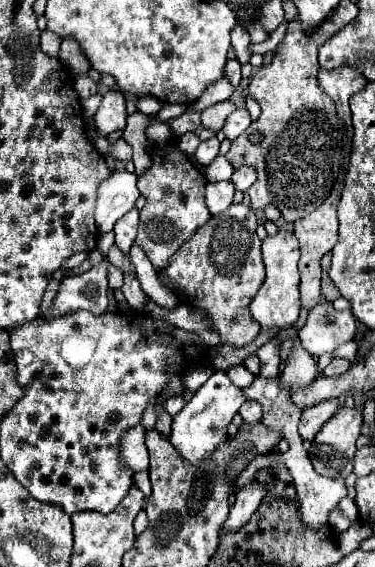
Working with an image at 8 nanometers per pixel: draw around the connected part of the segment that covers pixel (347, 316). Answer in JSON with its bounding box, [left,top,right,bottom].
[299,303,357,357]

